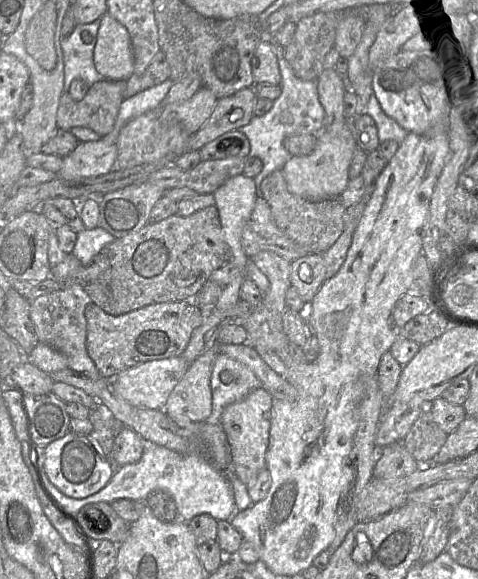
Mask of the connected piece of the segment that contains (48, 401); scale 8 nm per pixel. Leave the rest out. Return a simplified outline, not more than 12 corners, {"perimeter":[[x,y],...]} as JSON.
{"perimeter":[[23,394],[29,435],[46,447],[70,431],[64,401]]}

